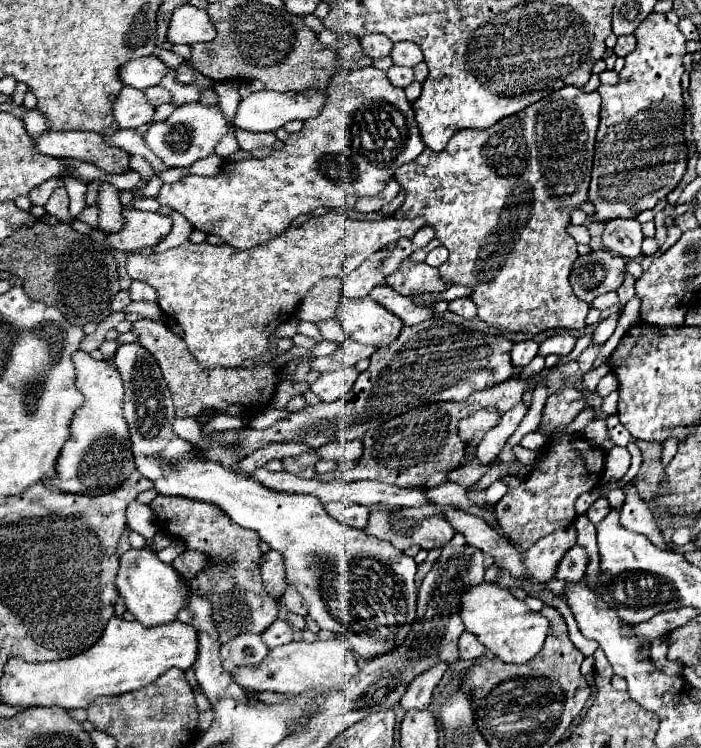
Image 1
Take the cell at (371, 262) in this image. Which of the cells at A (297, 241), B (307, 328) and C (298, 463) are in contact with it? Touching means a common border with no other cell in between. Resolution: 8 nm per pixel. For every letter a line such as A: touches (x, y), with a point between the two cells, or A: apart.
A: touches (362, 262)
B: apart
C: apart

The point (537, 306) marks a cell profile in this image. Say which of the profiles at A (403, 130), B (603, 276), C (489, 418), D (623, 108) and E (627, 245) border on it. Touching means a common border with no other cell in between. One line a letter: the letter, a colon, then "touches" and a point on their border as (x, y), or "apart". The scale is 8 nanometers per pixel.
A: touches (407, 162)
B: touches (572, 287)
C: apart
D: touches (594, 143)
E: apart

